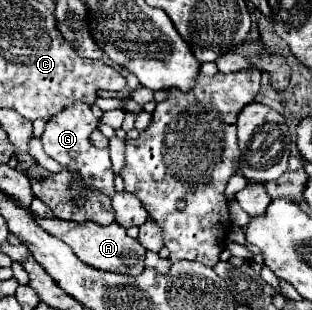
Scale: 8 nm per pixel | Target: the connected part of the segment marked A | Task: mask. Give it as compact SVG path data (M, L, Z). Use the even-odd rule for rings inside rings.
M34 212L32 216L34 220L38 220L40 228L50 232L50 236L56 236L62 242L66 242L74 250L74 254L88 266L118 274L130 274L130 276L138 276L144 270L144 252L146 252L144 246L138 240L126 236L126 230L116 222L108 226L100 226L96 222L66 222L58 218L40 218Z

